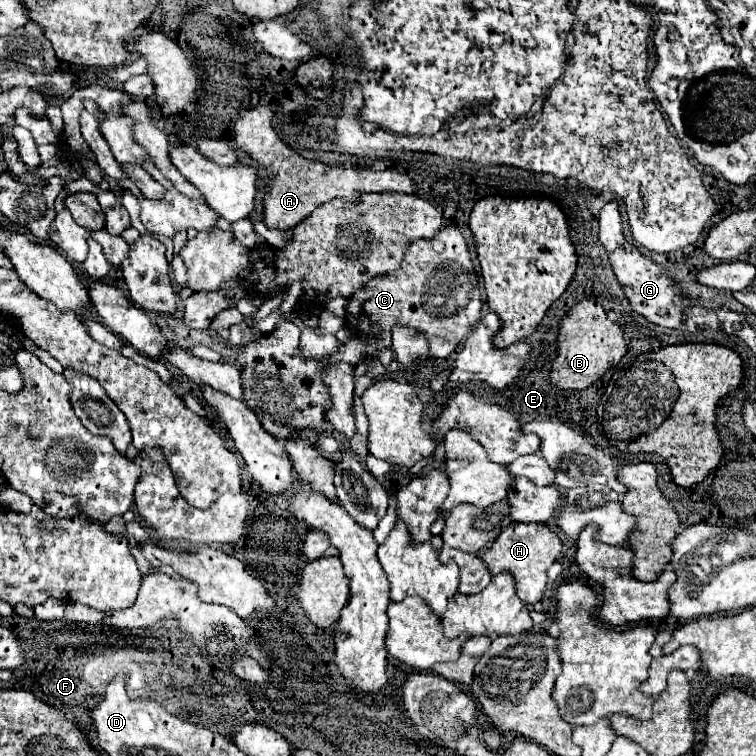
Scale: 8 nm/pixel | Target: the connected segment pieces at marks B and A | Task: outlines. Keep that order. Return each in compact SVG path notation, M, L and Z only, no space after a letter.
M582 300L560 322L558 354L550 366L550 384L558 390L584 390L600 380L610 368L618 366L626 354L622 328L606 318L602 306L592 300Z
M268 106L248 110L234 126L234 142L236 148L246 152L260 168L266 168L268 180L264 184L266 196L264 196L264 224L268 228L294 228L298 222L302 222L306 216L314 212L324 202L330 202L334 198L346 200L346 202L358 202L362 194L370 192L414 192L414 184L406 174L398 174L394 170L376 172L370 168L332 168L320 162L304 160L294 148L288 148L272 130L272 118L274 112Z

